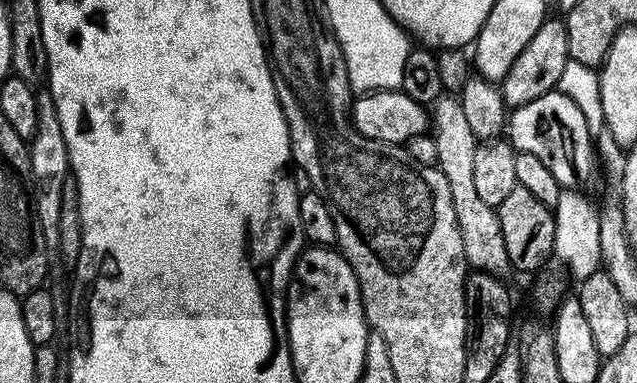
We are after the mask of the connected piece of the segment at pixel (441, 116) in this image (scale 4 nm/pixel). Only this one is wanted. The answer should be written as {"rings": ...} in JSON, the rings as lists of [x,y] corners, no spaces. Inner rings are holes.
{"rings":[[[443,95],[437,105],[432,109],[432,133],[436,146],[439,147],[439,161],[437,168],[448,179],[448,187],[452,187],[452,203],[456,203],[456,219],[458,230],[462,232],[464,239],[464,251],[466,252],[466,264],[471,270],[485,273],[494,279],[505,278],[505,273],[511,272],[508,259],[508,243],[504,243],[504,227],[500,227],[498,210],[488,207],[484,199],[476,191],[476,151],[480,142],[476,135],[472,135],[472,126],[468,124],[468,118],[464,115],[464,107],[461,100],[454,95]]]}

